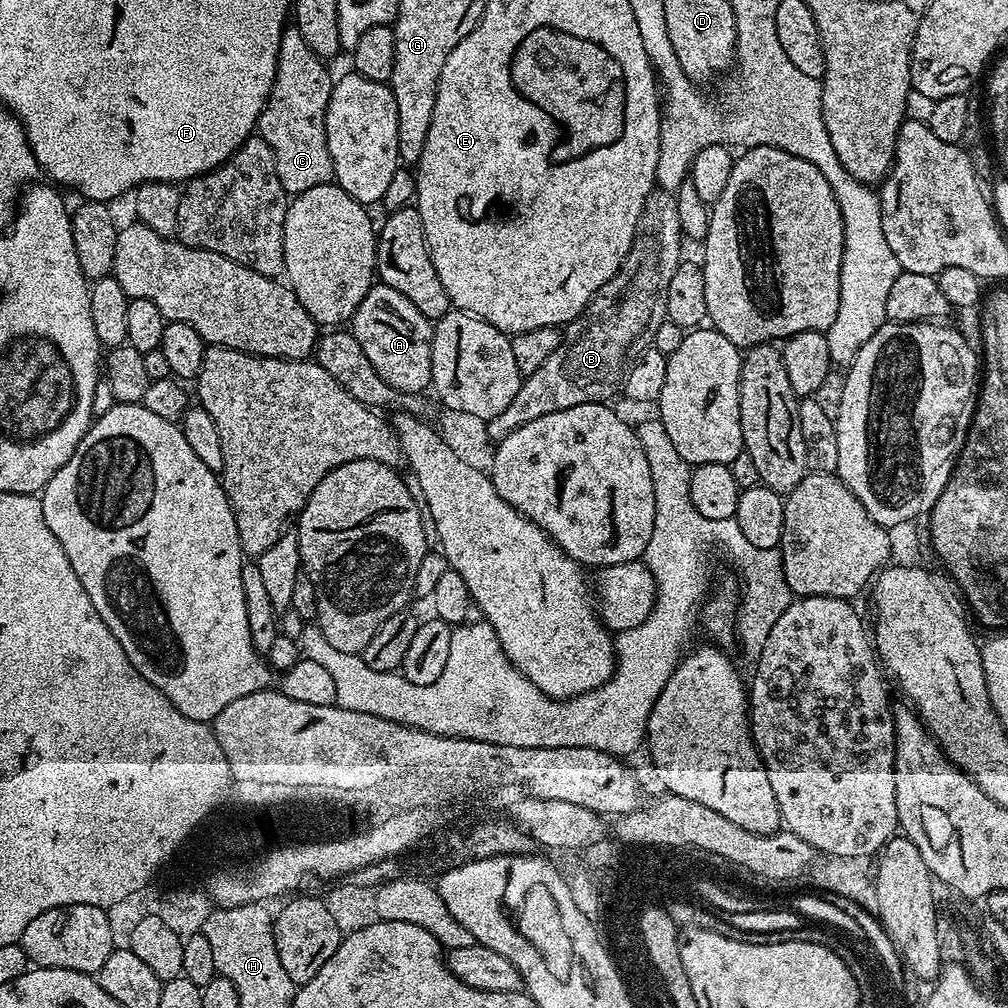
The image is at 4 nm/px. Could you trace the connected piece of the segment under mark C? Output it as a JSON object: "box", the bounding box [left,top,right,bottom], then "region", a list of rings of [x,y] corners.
{"box":[258,26,333,194],"region":[[[295,26],[285,27],[282,42],[278,46],[278,62],[274,86],[270,90],[268,100],[260,115],[258,135],[274,150],[274,158],[278,166],[278,178],[284,191],[289,194],[299,194],[314,186],[322,186],[333,179],[332,159],[326,142],[326,110],[332,93],[333,77],[328,77],[325,61],[310,46],[306,46],[306,38]]]}

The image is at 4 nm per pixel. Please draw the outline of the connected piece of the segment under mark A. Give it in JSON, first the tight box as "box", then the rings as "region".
{"box":[350,282,433,393],"region":[[[376,282],[362,298],[358,310],[350,321],[350,331],[358,338],[358,346],[366,350],[370,366],[378,370],[390,387],[400,392],[423,393],[432,383],[432,334],[433,321],[427,320],[398,290]]]}

